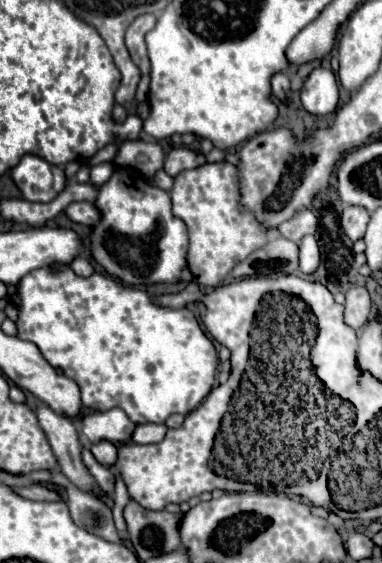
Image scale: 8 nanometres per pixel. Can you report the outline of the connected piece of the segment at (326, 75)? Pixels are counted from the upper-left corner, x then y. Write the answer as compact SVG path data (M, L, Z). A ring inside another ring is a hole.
M318 66L312 70L312 74L306 78L302 86L302 104L310 114L332 114L338 106L340 94L338 94L338 82L330 68Z

